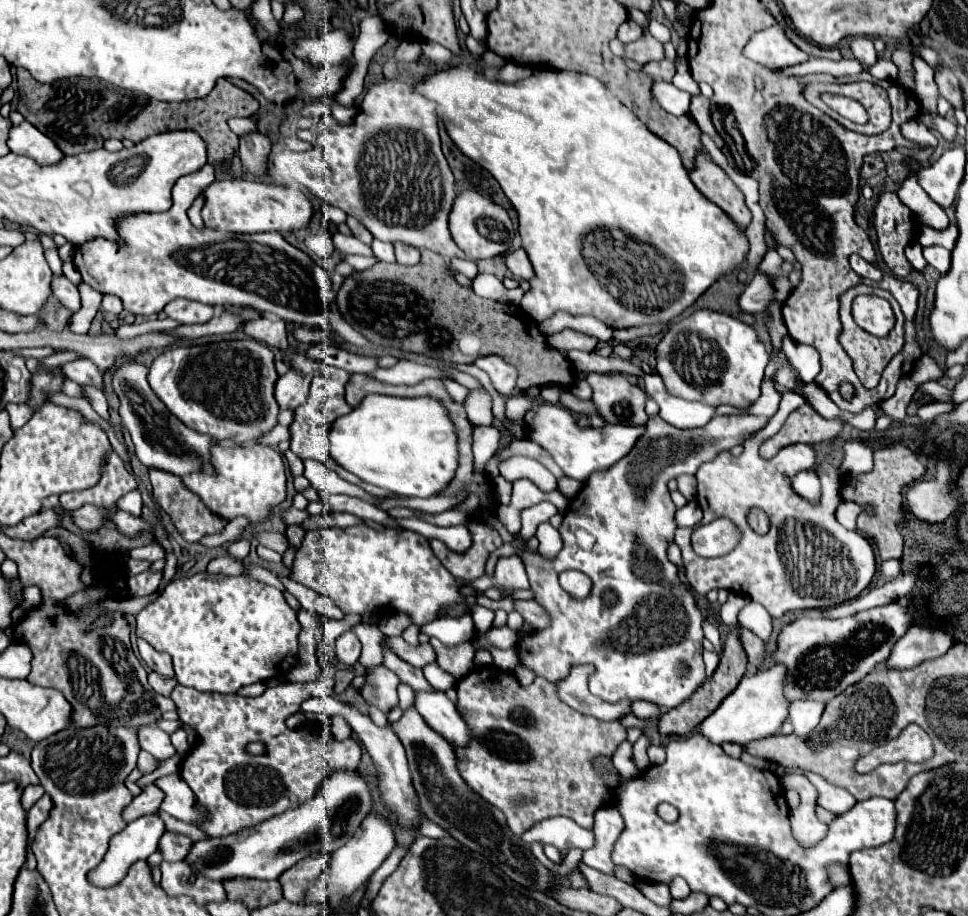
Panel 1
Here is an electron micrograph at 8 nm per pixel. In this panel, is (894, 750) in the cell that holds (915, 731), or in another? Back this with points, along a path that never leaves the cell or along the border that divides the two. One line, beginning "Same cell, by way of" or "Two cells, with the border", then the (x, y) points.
Same cell, by way of (906, 734)

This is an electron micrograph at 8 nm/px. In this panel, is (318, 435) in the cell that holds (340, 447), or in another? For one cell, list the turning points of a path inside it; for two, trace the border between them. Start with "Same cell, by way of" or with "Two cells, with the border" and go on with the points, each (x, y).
Two cells, with the border (353, 408), (351, 413), (336, 419), (333, 423), (328, 437), (330, 453), (334, 461), (346, 471), (353, 473), (366, 483), (371, 483), (394, 494)

